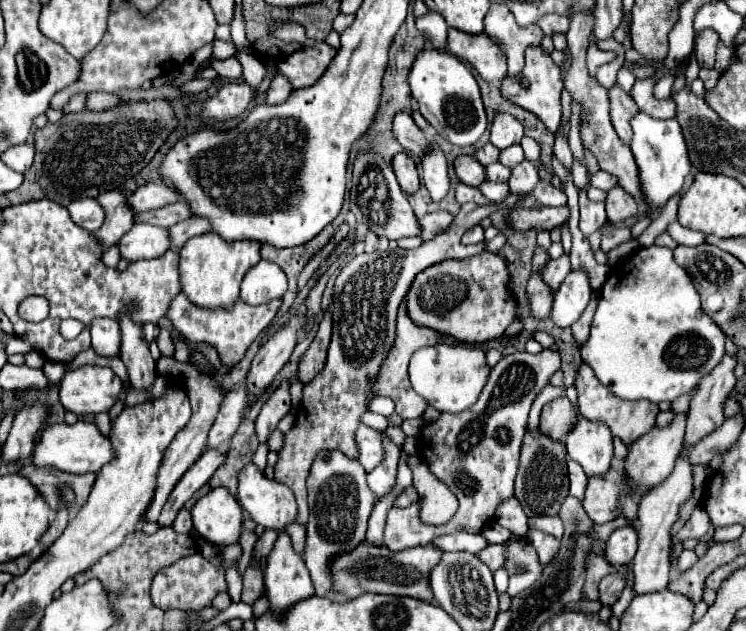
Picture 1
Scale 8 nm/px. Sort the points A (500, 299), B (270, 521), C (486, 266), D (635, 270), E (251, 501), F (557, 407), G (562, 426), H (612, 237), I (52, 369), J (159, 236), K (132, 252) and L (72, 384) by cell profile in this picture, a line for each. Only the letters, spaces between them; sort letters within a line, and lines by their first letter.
A C
B E
D
F G
H
I
J K
L

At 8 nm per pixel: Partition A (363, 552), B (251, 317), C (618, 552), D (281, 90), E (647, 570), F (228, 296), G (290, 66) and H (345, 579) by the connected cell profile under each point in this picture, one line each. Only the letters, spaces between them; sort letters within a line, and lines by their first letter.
A H
B
C
D
E
F
G

